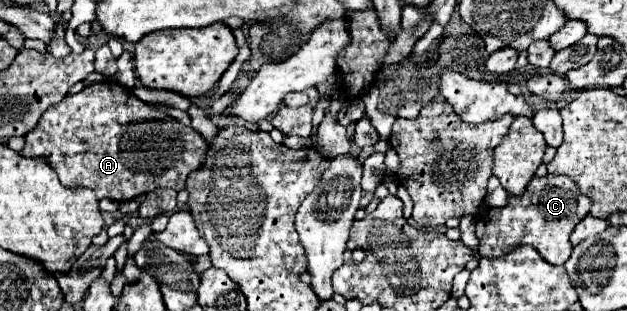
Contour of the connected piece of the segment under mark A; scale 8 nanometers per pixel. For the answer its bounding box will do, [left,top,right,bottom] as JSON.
[23,80,207,202]

